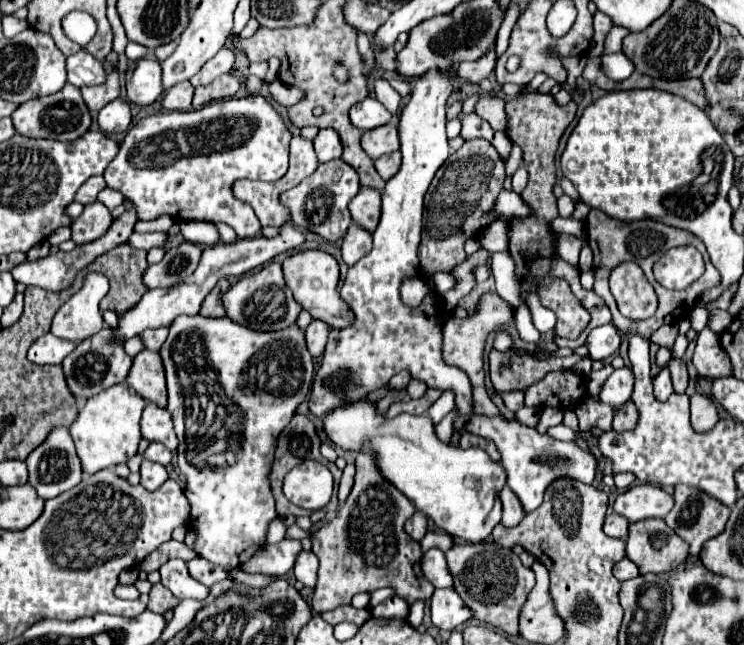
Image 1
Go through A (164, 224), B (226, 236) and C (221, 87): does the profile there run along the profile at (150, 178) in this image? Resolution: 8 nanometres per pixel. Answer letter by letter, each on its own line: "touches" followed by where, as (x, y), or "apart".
A: touches (157, 218)
B: touches (229, 226)
C: touches (210, 102)

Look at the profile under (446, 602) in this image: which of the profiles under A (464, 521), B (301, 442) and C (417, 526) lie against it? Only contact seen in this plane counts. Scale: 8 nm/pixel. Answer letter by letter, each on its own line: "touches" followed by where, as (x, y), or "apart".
A: apart
B: apart
C: apart

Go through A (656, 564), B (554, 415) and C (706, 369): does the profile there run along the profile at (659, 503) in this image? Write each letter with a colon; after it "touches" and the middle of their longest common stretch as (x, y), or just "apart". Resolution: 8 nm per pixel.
A: touches (646, 518)
B: apart
C: apart

